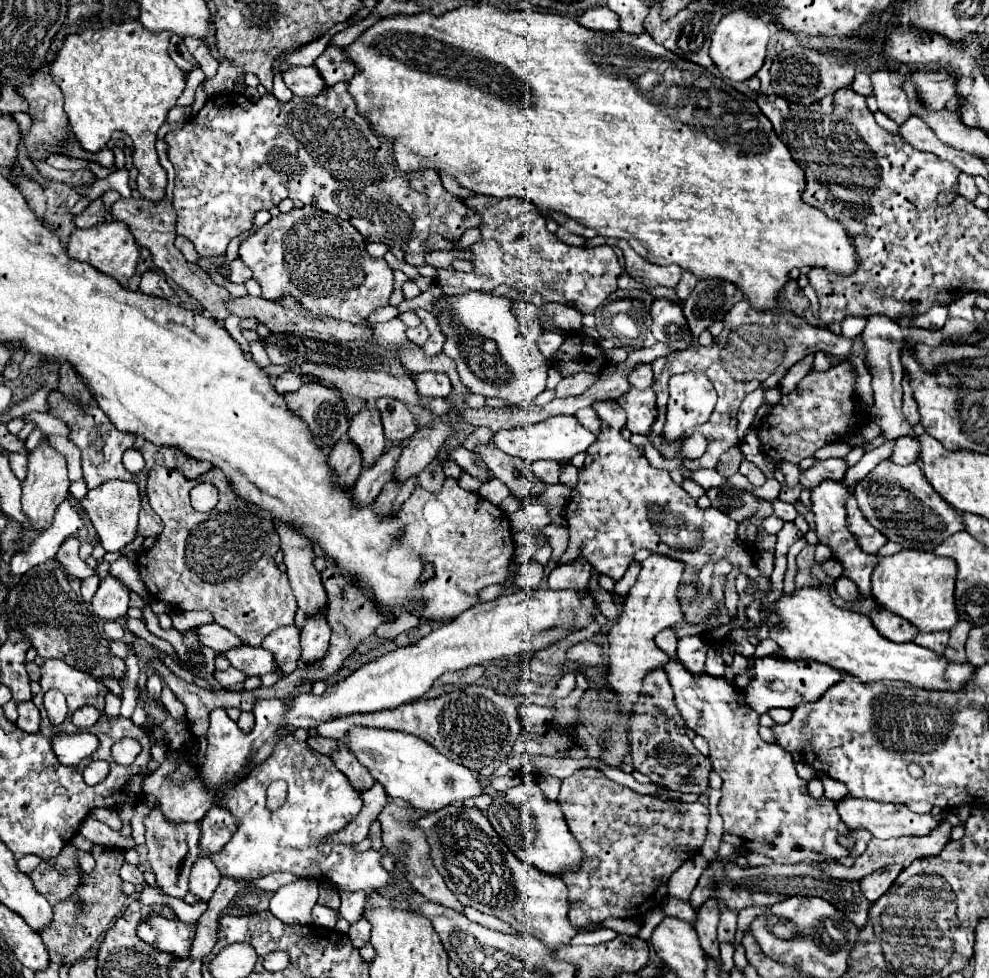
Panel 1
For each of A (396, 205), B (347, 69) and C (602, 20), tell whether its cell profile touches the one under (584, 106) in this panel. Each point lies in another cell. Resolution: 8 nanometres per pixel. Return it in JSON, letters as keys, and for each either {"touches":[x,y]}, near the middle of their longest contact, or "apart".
{"A":{"touches":[384,136]},"B":{"touches":[352,62]},"C":{"touches":[594,29]}}

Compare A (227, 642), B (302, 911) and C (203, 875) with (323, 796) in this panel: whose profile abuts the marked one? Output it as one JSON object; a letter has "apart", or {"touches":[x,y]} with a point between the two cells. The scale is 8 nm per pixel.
{"A":"apart","B":{"touches":[310,878]},"C":{"touches":[216,867]}}

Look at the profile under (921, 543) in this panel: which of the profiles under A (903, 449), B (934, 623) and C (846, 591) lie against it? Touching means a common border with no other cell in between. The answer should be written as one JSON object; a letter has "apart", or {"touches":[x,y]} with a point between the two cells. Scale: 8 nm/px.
{"A":{"touches":[903,464]},"B":{"touches":[918,549]},"C":"apart"}

